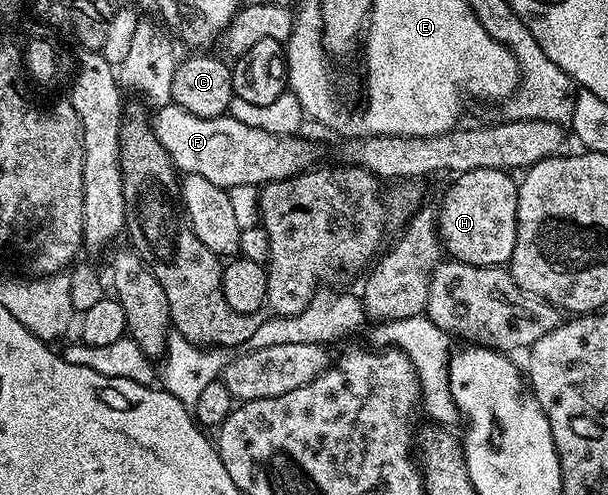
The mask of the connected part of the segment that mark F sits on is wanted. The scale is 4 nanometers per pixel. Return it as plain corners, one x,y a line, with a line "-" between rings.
170,103
164,108
158,109
153,116
153,131
157,142
161,142
161,146
165,150
165,154
169,154
169,158
175,163
176,169
183,174
201,174
201,178
209,178
209,182
213,182
217,186
228,190
236,190
235,188
247,188
250,184
254,186
262,186
271,184
275,180
284,180
290,176
296,176
298,172
306,172
308,168
316,163
315,148
307,140
302,140
302,135
296,134
293,136
278,136
269,130
257,130
255,126
245,126
245,122
237,122
237,118
233,118
230,114
218,116
217,118
197,118
197,114
189,114
189,110
181,110
181,106

